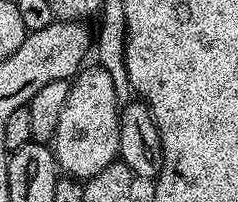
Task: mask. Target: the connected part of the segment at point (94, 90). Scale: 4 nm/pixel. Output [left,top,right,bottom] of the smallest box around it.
[54,64,122,180]

